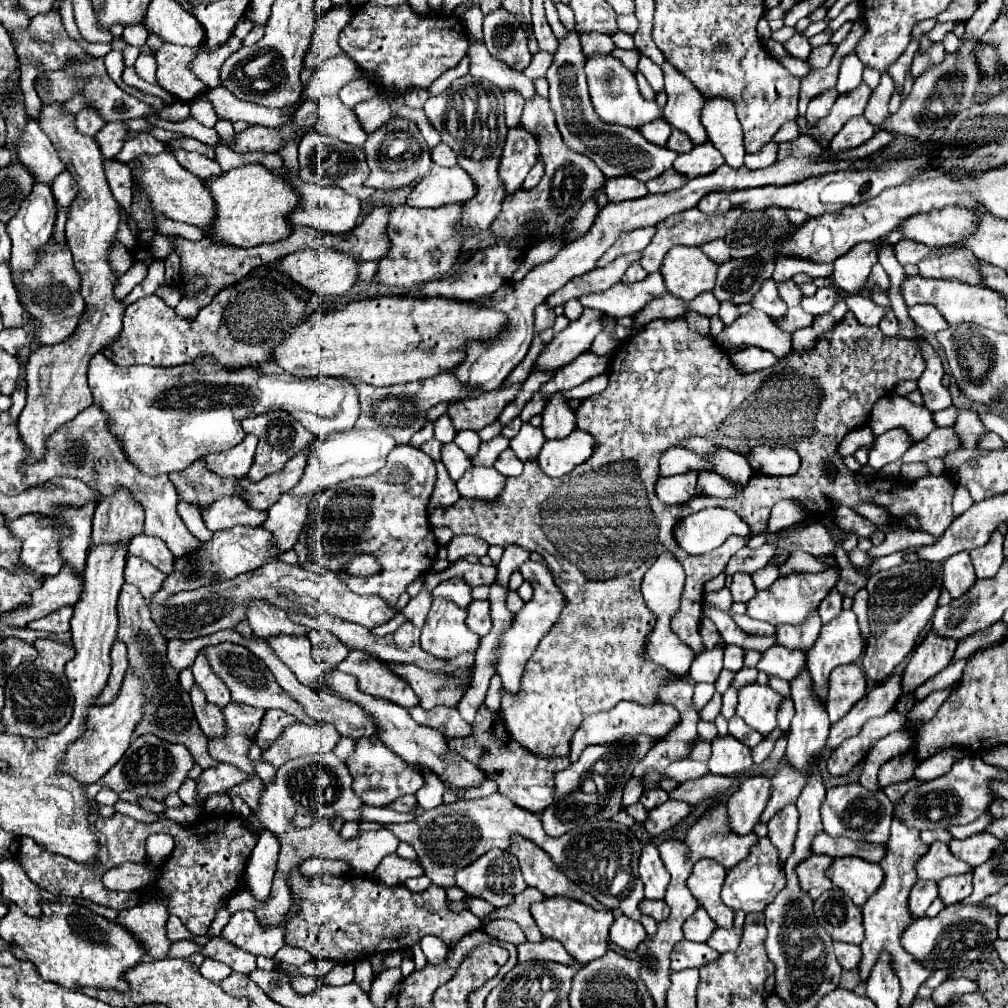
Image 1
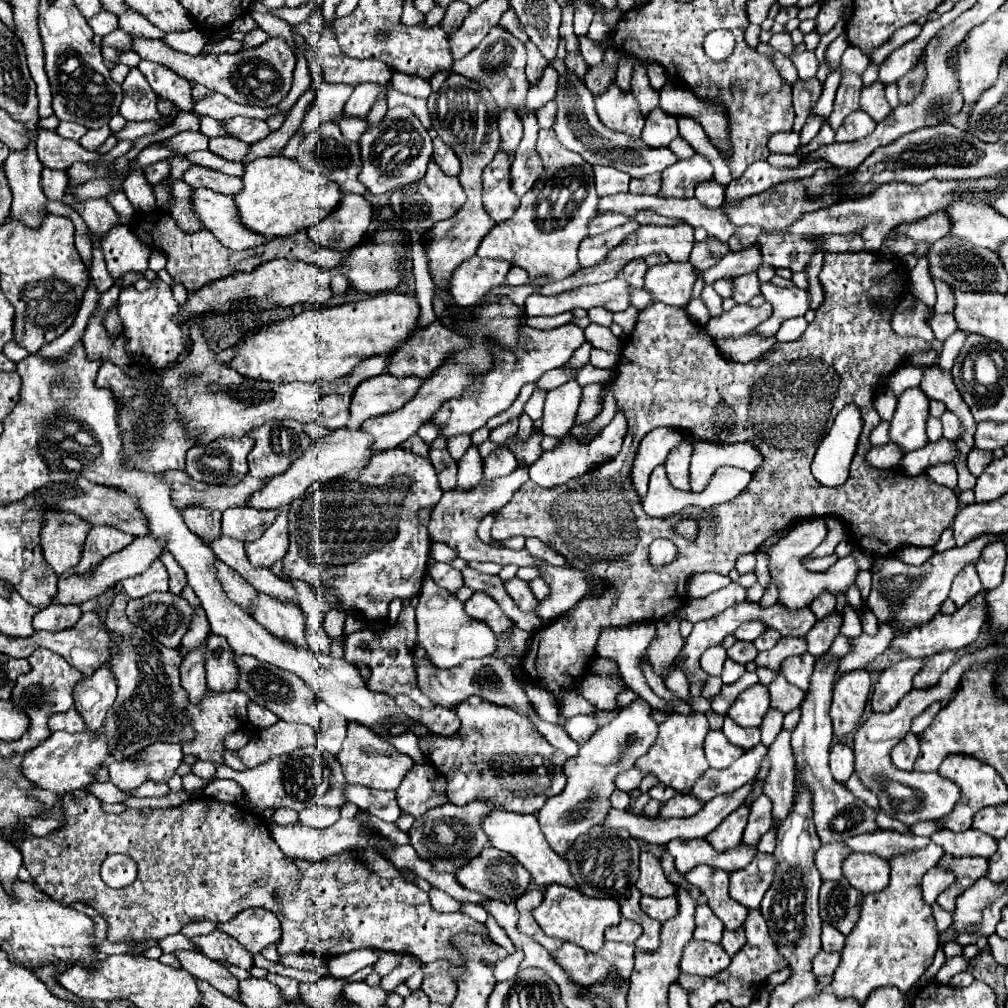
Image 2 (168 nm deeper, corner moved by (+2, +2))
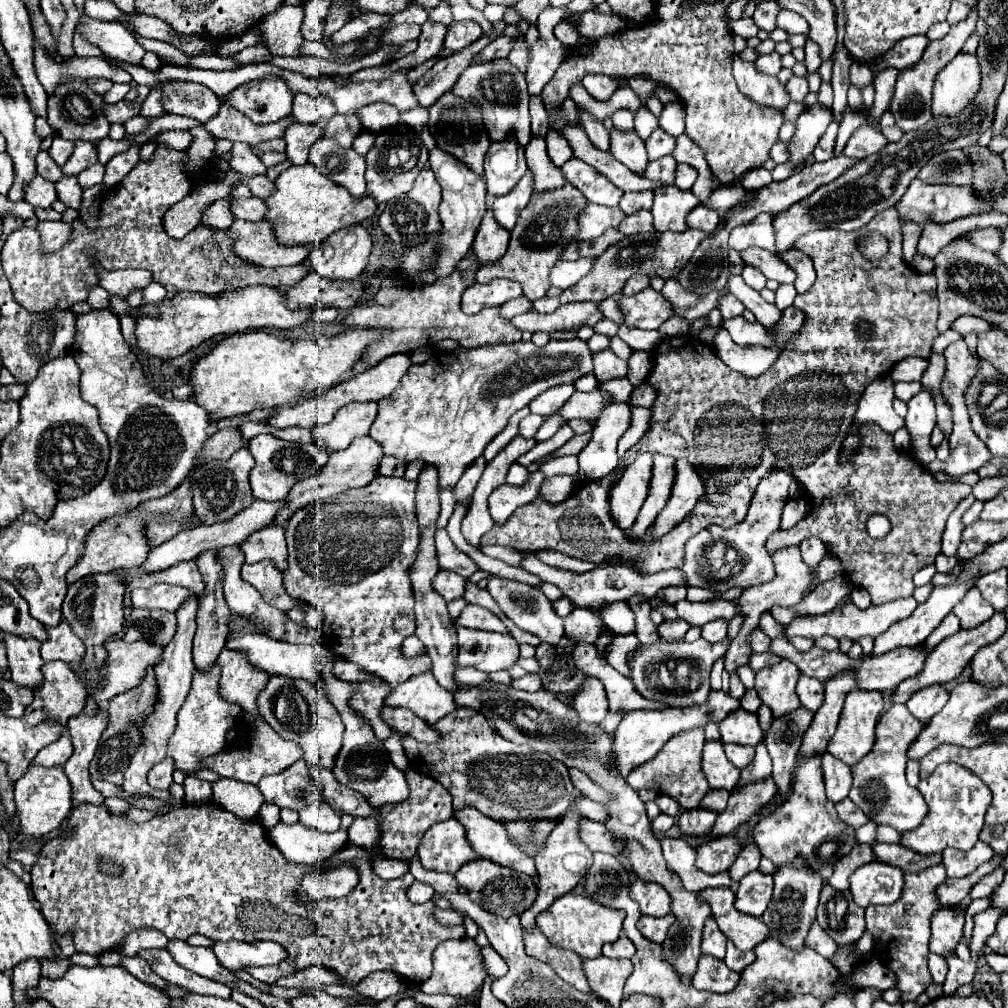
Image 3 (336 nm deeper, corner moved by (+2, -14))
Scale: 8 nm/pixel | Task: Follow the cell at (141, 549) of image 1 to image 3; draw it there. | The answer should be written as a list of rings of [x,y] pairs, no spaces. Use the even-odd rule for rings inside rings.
[[[191,596],[187,604],[177,612],[177,632],[173,640],[165,646],[163,652],[163,662],[155,666],[155,680],[157,680],[157,704],[155,710],[145,718],[143,724],[143,742],[137,746],[137,752],[131,758],[129,768],[125,770],[125,782],[123,790],[127,794],[153,794],[153,788],[147,782],[147,772],[155,766],[155,762],[165,758],[167,752],[167,740],[175,728],[175,716],[187,698],[187,692],[191,688],[191,676],[195,672],[195,664],[191,658],[191,644],[193,644],[193,634],[195,634],[195,612],[197,612],[197,596]]]

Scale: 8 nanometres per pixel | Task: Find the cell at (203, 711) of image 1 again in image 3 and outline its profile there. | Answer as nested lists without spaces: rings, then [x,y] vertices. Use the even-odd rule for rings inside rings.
[[[203,552],[201,556],[195,558],[199,572],[203,576],[205,582],[205,592],[203,596],[199,596],[199,608],[197,608],[197,632],[195,632],[195,640],[193,640],[193,662],[195,668],[199,670],[207,670],[215,664],[219,652],[225,646],[225,636],[227,636],[227,618],[231,616],[231,610],[227,608],[225,600],[223,600],[223,568],[217,564],[215,560],[215,552]]]

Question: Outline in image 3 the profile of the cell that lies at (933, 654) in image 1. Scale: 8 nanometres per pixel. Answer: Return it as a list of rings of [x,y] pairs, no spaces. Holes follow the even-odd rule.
[[[931,686],[915,692],[907,702],[907,710],[923,724],[927,724],[949,700],[949,694],[945,692],[943,686]]]

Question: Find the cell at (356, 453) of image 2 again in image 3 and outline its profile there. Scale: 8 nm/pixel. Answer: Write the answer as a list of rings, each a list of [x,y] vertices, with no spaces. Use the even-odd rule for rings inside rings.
[[[255,500],[249,508],[245,508],[243,512],[239,512],[235,518],[231,518],[229,522],[221,522],[221,524],[213,524],[213,526],[195,526],[189,530],[181,530],[177,536],[173,536],[171,540],[163,542],[161,546],[153,548],[149,558],[145,560],[145,564],[141,566],[147,572],[155,572],[155,570],[163,570],[169,568],[177,562],[183,560],[193,560],[199,554],[213,550],[213,548],[223,548],[223,546],[231,546],[231,544],[243,544],[247,540],[247,536],[251,536],[253,532],[261,530],[263,526],[269,526],[275,520],[275,512],[279,512],[279,508],[285,502],[263,502],[263,500]]]

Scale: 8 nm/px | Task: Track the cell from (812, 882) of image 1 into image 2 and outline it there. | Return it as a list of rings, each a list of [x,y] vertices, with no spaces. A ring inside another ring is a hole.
[[[843,842],[835,844],[823,844],[815,854],[815,866],[821,874],[821,880],[839,880],[841,874],[841,862],[851,854],[849,848],[843,848]]]

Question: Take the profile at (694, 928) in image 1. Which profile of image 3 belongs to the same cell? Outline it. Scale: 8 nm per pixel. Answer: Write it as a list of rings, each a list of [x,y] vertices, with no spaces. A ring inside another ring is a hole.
[[[709,918],[705,922],[705,930],[703,930],[701,952],[703,954],[711,954],[711,956],[723,960],[723,956],[725,956],[725,944],[727,944],[727,936],[719,930],[717,922],[713,918]]]

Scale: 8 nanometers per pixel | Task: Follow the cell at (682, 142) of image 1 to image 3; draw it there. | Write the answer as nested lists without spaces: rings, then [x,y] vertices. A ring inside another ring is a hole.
[[[679,164],[677,166],[677,178],[675,178],[675,184],[679,190],[687,190],[695,184],[697,180],[697,170],[689,164]]]

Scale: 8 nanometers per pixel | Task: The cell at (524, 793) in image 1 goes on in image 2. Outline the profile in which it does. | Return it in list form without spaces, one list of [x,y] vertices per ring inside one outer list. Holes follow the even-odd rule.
[[[469,696],[467,700],[463,700],[463,704],[459,704],[457,714],[461,718],[461,730],[455,736],[451,738],[431,736],[431,742],[425,742],[425,740],[419,742],[419,748],[423,750],[427,760],[435,764],[439,774],[445,776],[449,784],[447,788],[449,802],[463,806],[479,798],[479,800],[491,800],[495,806],[503,806],[505,810],[511,810],[511,812],[535,814],[539,812],[539,808],[543,808],[547,798],[563,790],[565,786],[563,764],[567,756],[561,750],[553,748],[525,716],[519,716],[507,706],[487,702],[481,696]],[[471,752],[473,756],[481,754],[485,758],[489,756],[505,758],[505,766],[503,766],[505,780],[501,780],[493,772],[487,774],[487,766],[473,766]],[[545,760],[551,766],[559,766],[561,770],[547,772]],[[515,772],[523,772],[523,774],[515,774]]]

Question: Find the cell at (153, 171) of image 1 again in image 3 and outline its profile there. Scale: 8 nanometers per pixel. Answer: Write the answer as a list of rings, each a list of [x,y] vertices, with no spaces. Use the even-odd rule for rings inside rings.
[[[235,220],[229,228],[229,236],[235,240],[235,254],[251,264],[259,266],[293,266],[303,264],[315,246],[285,246],[279,244],[273,226],[265,222]]]

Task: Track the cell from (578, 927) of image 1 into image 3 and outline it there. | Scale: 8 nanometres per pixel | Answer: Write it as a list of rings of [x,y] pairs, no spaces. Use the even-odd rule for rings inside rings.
[[[565,894],[559,900],[555,900],[545,912],[537,916],[537,928],[547,936],[551,944],[557,948],[567,948],[577,952],[581,958],[597,958],[601,954],[601,946],[607,942],[613,942],[621,934],[625,912],[607,908],[603,904],[597,904],[593,898],[585,894]]]

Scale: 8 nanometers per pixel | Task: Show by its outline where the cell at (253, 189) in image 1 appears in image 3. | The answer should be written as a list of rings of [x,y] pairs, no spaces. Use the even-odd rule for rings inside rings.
[[[311,162],[287,168],[275,184],[277,192],[267,198],[269,212],[265,220],[273,224],[275,236],[281,244],[319,244],[333,232],[365,222],[377,212],[377,202],[371,196],[351,196],[347,188],[321,176]]]

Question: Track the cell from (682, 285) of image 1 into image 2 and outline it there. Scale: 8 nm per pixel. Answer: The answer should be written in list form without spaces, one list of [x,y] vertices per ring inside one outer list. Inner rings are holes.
[[[667,262],[647,270],[645,288],[657,302],[685,308],[693,294],[697,272],[689,262]]]

